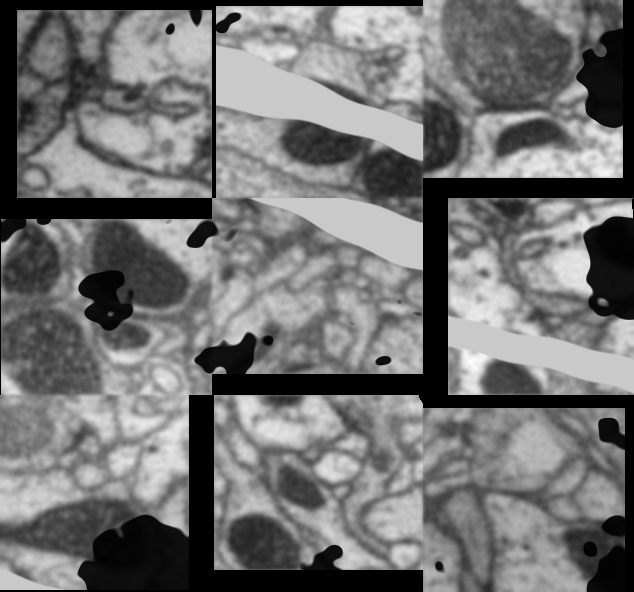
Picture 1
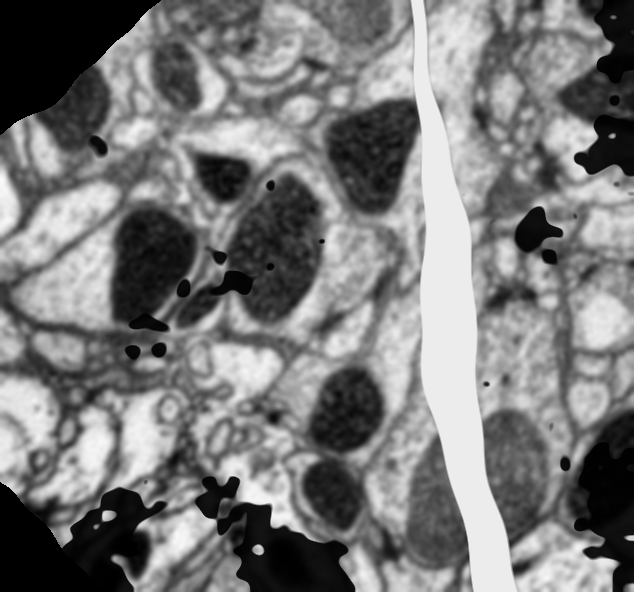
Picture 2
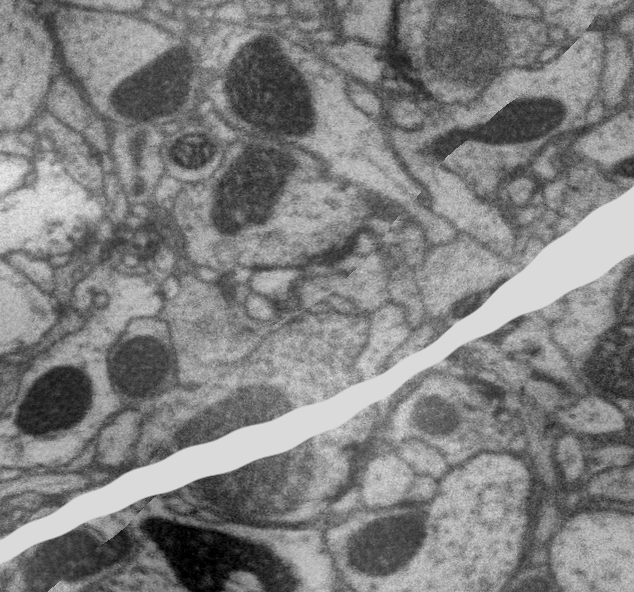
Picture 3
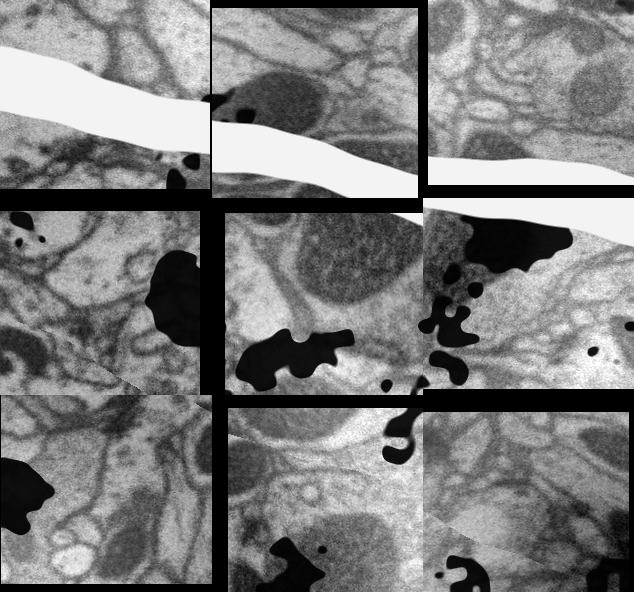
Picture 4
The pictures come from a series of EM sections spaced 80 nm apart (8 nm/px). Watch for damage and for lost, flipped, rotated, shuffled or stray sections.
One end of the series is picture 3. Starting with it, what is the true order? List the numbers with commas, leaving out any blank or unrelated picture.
3, 1, 2, 4

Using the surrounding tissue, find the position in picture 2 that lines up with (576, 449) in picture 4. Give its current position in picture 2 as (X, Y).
(609, 204)

